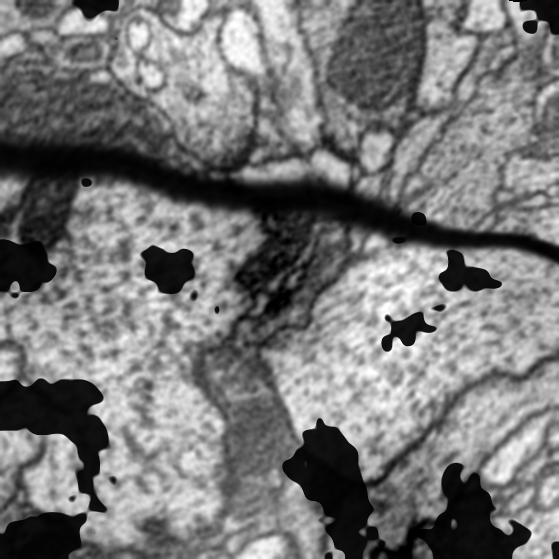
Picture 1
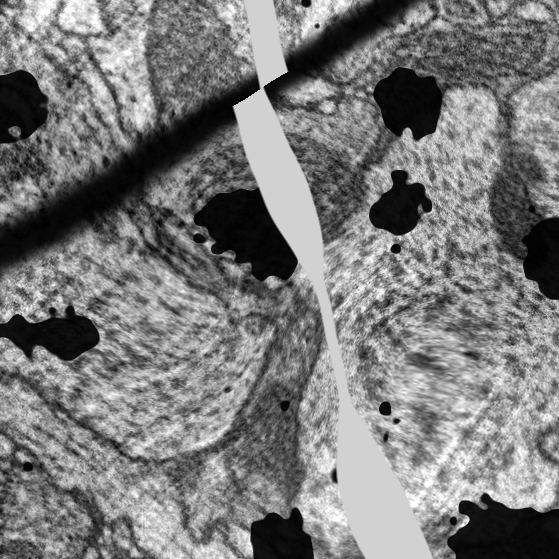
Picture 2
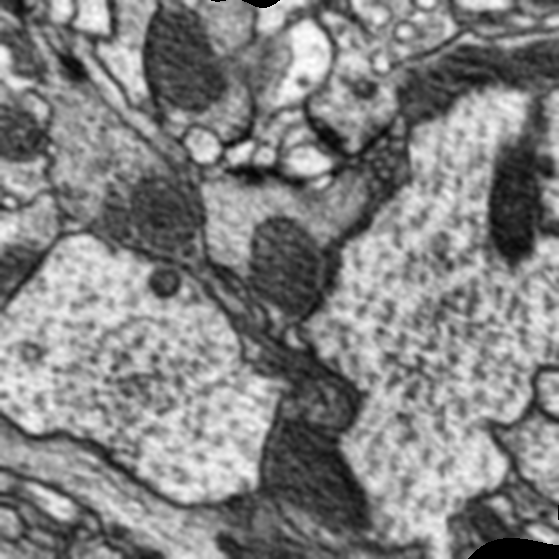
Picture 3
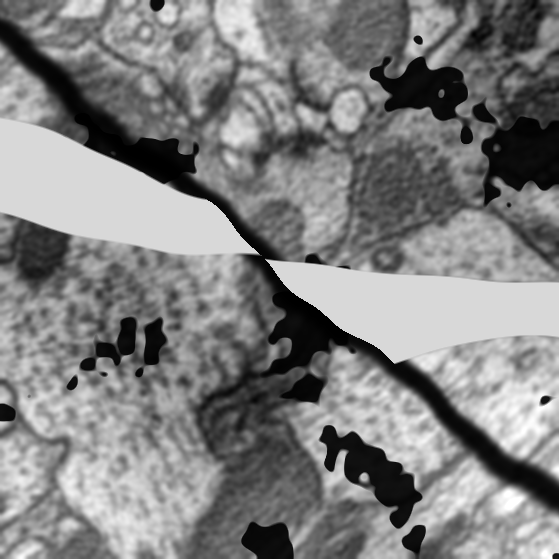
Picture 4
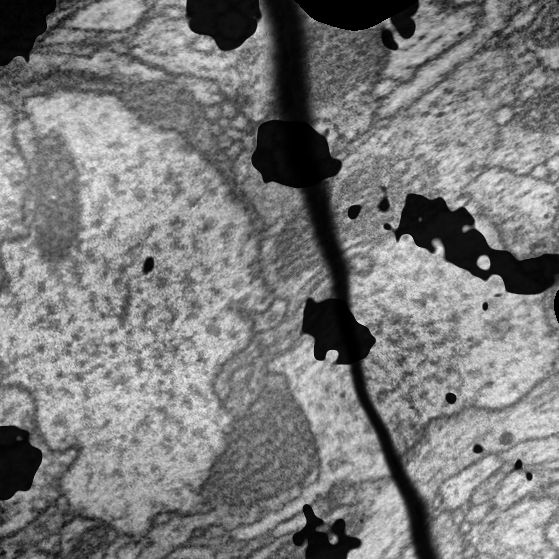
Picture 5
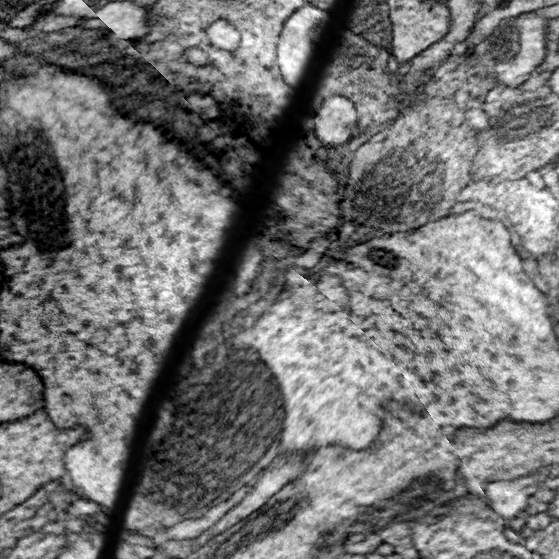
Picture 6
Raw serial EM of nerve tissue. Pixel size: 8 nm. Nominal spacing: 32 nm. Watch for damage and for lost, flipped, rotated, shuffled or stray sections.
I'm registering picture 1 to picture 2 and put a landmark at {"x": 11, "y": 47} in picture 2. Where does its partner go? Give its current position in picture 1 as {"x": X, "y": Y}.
{"x": 552, "y": 47}

